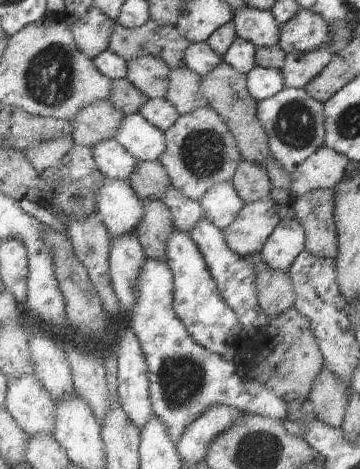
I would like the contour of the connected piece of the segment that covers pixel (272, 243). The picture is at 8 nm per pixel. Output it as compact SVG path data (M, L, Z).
M297 218L279 220L260 253L261 259L273 271L288 273L293 261L305 250L305 242L305 232Z

